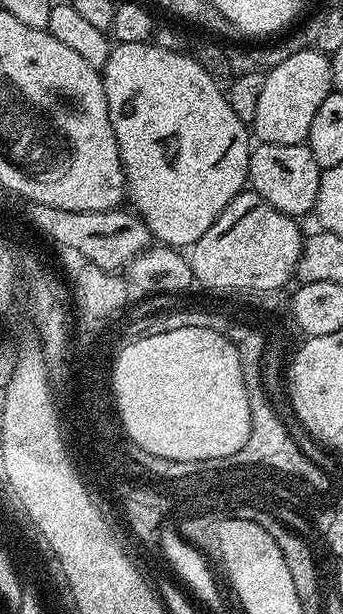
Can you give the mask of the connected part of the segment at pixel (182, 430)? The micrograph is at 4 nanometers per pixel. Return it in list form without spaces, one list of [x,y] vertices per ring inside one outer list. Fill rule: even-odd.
[[[184,327],[137,339],[133,348],[119,350],[113,365],[111,375],[117,383],[117,403],[123,405],[125,428],[133,442],[145,451],[164,459],[201,461],[231,456],[245,447],[251,430],[249,399],[242,378],[241,360],[226,332]]]

